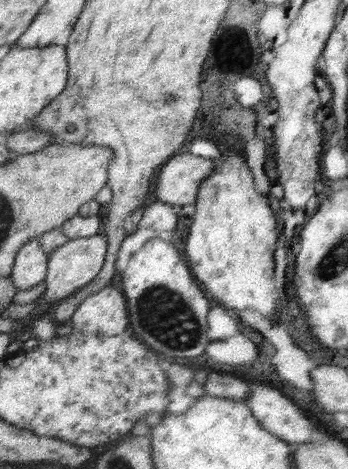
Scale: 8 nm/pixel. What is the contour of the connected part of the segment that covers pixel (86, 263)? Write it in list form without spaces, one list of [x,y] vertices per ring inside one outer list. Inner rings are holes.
[[[100,235],[80,237],[80,239],[68,239],[62,247],[56,247],[49,253],[49,271],[45,279],[46,290],[40,298],[40,303],[50,303],[56,299],[64,299],[74,294],[81,287],[88,285],[100,273],[107,254],[108,239]]]

